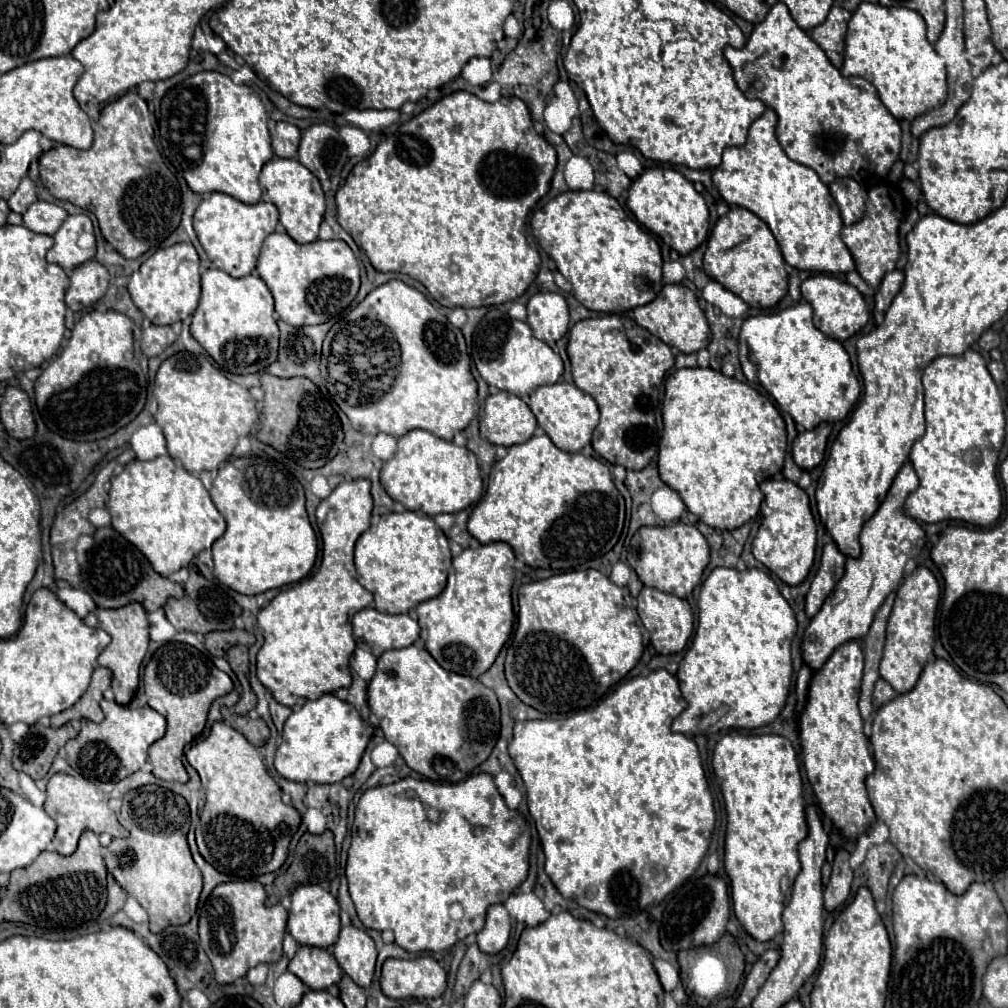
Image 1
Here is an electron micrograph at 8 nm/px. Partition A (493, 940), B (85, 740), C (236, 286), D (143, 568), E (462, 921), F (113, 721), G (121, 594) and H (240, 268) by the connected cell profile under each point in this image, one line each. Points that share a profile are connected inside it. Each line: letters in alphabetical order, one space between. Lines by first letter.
A
B F
C
D G
E
H

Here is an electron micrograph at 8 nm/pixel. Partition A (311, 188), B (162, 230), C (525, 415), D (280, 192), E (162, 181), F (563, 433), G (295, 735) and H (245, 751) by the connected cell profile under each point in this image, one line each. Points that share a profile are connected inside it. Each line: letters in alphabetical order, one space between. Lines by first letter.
A D
B E
C
F
G
H

